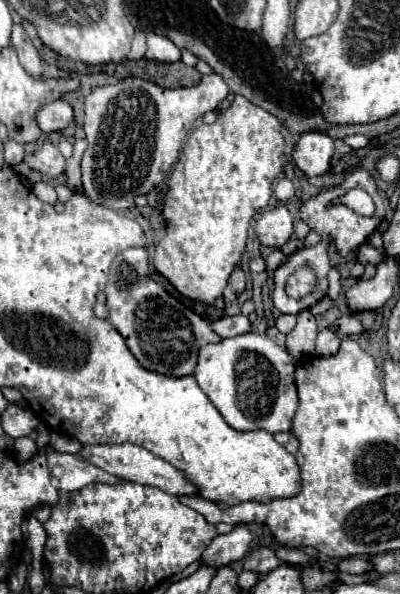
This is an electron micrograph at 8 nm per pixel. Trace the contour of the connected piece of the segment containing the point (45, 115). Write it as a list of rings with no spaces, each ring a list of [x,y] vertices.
[[[56,100],[56,102],[44,104],[36,112],[36,124],[40,126],[42,132],[62,130],[64,126],[70,124],[70,120],[74,120],[74,114],[72,114],[70,104],[66,104],[64,100]]]

